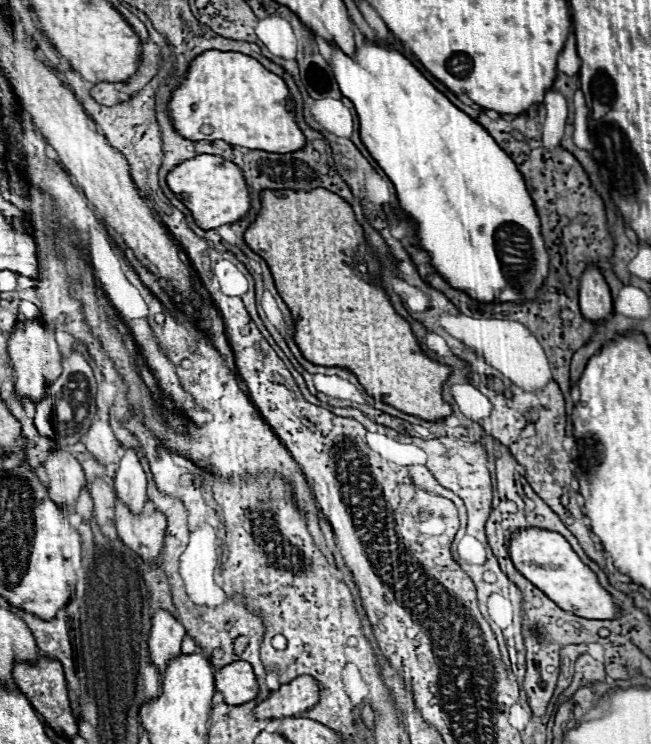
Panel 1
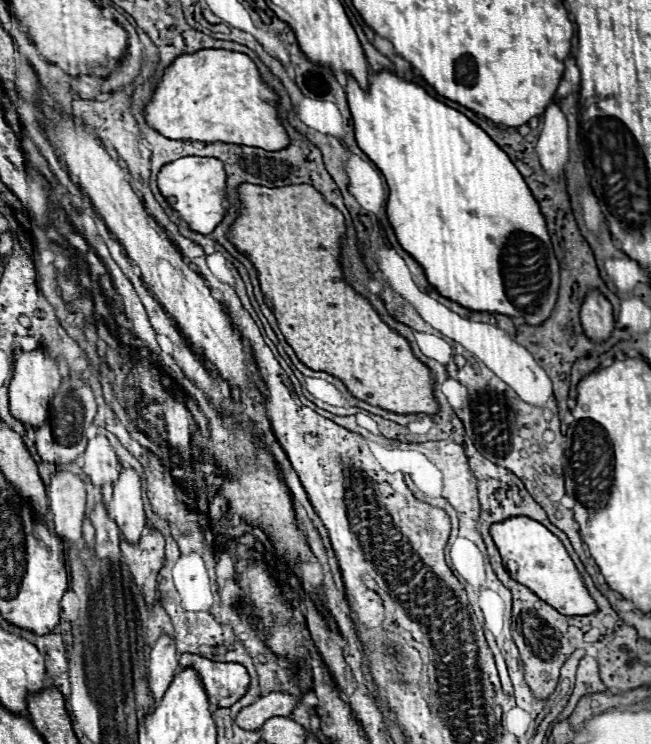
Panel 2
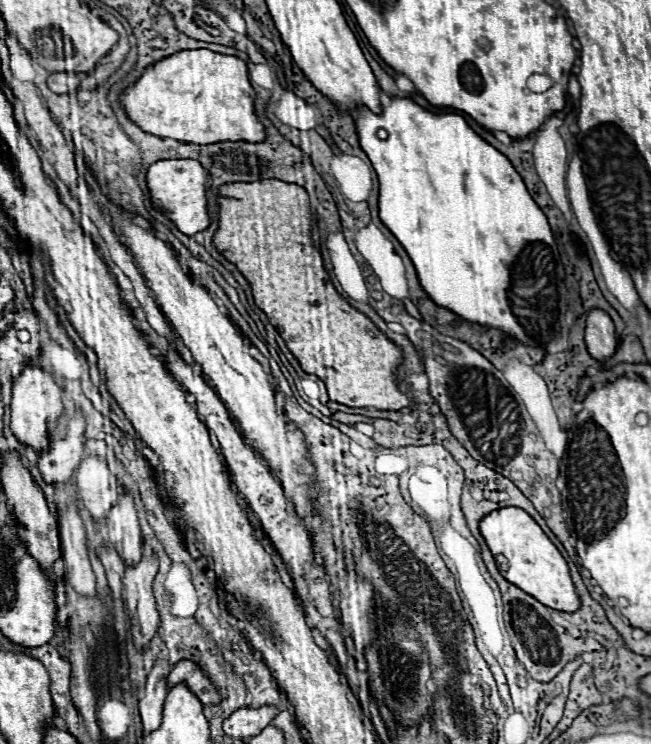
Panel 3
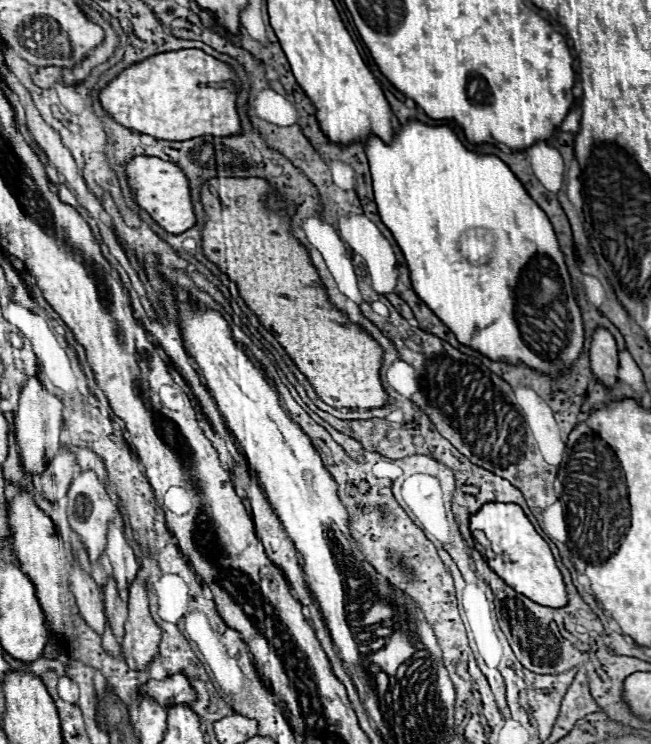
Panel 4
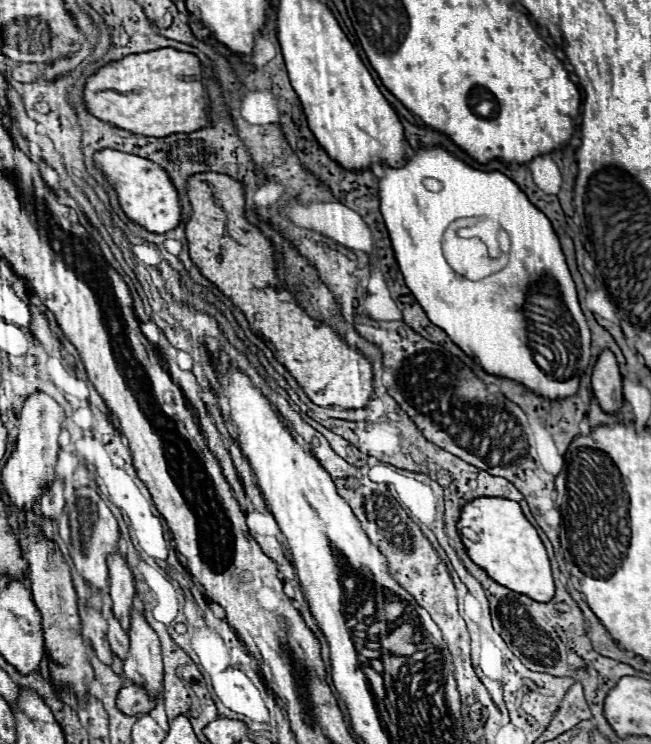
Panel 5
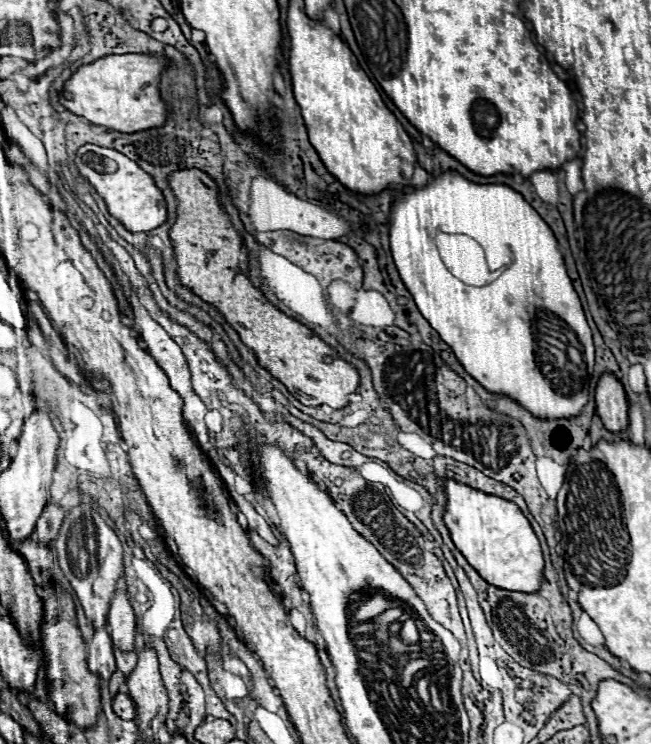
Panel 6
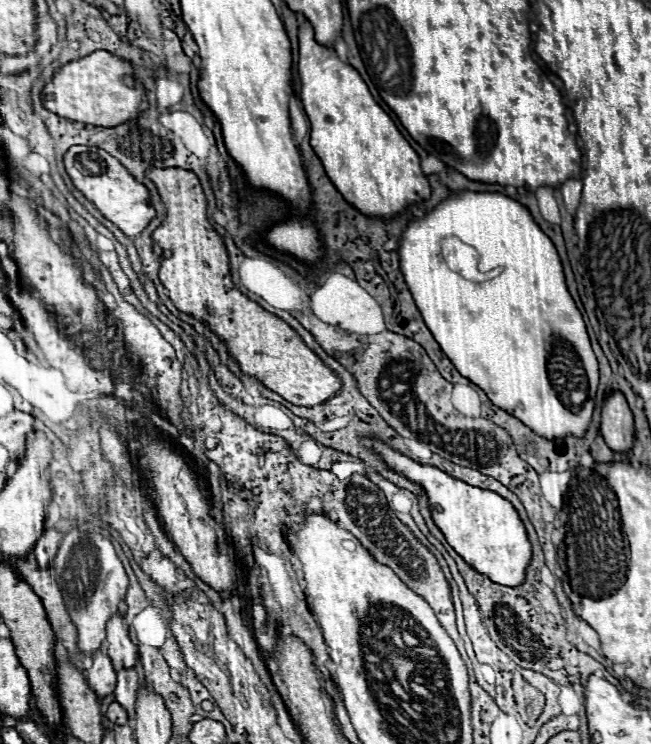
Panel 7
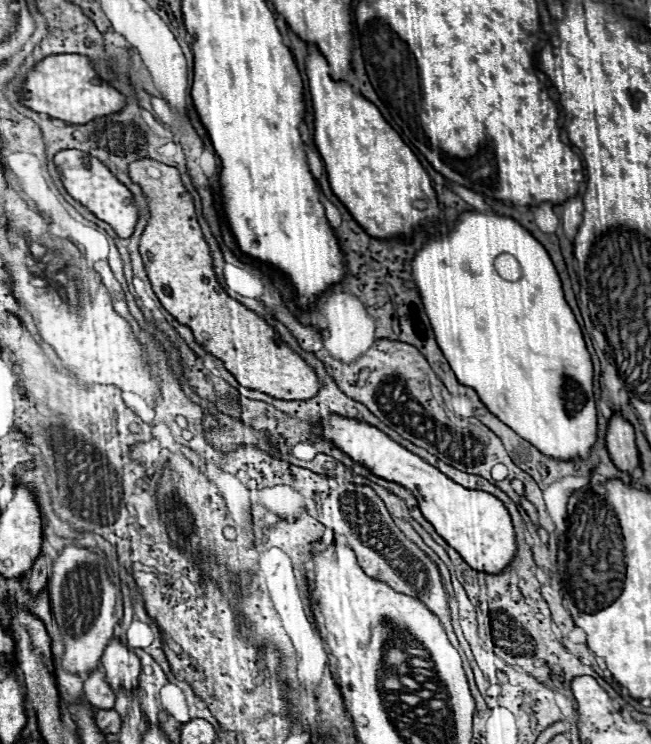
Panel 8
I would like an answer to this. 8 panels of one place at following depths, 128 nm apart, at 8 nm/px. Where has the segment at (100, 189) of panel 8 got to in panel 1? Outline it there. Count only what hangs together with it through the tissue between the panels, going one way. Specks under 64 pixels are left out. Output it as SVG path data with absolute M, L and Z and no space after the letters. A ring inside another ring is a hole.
M200 154L196 158L178 164L166 178L170 190L192 210L196 224L204 230L234 224L250 212L250 190L246 186L242 170L220 156Z

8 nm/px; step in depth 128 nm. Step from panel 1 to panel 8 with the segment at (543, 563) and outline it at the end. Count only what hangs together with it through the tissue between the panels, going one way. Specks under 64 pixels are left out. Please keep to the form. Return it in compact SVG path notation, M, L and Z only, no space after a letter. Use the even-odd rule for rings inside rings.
M332 414L322 418L318 424L322 428L322 436L334 442L352 460L370 468L376 476L408 488L416 496L424 518L474 570L500 574L516 558L516 552L518 552L516 532L514 532L508 508L504 506L502 500L498 500L496 496L484 490L470 490L450 480L436 466L424 462L422 458L402 448L400 444L390 440L384 432L380 432L378 428L366 422Z

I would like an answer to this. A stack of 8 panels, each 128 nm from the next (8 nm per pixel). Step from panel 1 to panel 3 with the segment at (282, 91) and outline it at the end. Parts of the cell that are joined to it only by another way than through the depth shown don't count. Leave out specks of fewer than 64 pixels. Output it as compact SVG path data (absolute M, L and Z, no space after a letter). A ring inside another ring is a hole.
M202 48L176 52L146 68L136 84L124 90L120 102L132 122L136 122L148 134L158 134L162 138L172 138L180 142L264 142L266 128L256 116L254 98L256 90L248 80L248 68L244 60Z

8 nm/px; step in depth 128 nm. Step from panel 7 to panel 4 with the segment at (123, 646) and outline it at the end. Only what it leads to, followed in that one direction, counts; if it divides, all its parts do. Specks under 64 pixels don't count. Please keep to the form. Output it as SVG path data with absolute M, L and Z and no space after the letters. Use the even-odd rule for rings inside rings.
M120 520L110 522L106 554L108 554L110 562L112 562L114 578L116 578L120 596L122 596L122 600L128 600L128 586L134 582L140 564L138 564L138 560L134 556L132 546L128 544L128 540L124 536L124 528L120 526Z

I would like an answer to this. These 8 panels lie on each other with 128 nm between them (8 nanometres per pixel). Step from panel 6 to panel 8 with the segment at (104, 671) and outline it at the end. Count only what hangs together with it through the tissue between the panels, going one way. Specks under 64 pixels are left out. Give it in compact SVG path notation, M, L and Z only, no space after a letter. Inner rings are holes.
M102 666L92 670L90 676L84 680L84 694L86 694L86 700L96 710L110 710L110 708L114 708L114 690L106 682Z

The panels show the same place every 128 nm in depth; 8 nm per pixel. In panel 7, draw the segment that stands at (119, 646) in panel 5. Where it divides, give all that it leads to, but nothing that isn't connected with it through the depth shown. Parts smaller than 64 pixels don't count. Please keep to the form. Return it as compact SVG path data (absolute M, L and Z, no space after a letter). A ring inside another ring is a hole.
M136 668L120 670L120 672L118 672L118 684L116 684L114 696L116 696L116 702L126 708L130 720L134 718L136 690L138 690L138 672L136 672Z

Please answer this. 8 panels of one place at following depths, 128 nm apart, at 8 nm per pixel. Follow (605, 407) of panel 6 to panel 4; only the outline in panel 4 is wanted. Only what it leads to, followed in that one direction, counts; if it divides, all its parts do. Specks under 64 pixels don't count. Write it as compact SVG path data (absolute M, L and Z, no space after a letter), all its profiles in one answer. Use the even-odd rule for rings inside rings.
M596 328L590 342L590 362L594 376L606 386L614 386L618 376L618 350L614 336L606 328Z

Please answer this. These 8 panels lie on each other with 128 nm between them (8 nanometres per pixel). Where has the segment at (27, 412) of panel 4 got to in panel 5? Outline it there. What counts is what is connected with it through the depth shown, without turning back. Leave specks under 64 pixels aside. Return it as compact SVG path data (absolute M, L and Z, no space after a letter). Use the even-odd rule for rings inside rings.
M34 392L24 400L18 416L18 438L12 456L2 470L2 484L18 510L32 510L34 502L42 496L42 490L54 480L54 468L58 460L58 436L64 422L64 410L44 392Z

